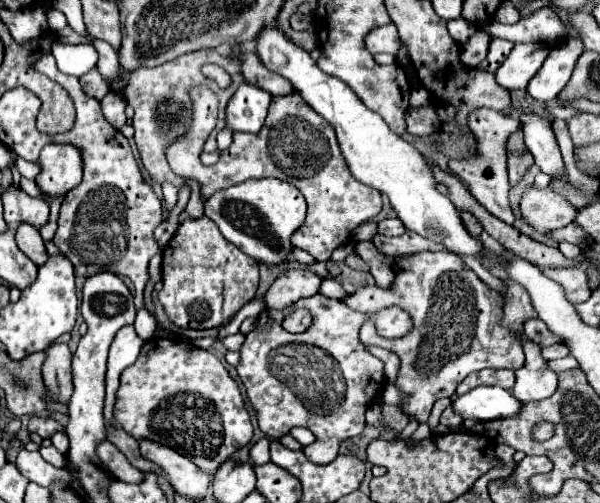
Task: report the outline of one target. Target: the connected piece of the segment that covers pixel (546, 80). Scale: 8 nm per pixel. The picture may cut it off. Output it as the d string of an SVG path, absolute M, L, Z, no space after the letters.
M572 37L572 41L564 41L560 49L552 49L536 77L528 83L526 91L532 95L532 99L548 103L558 97L558 93L566 87L570 73L574 69L576 59L582 55L584 45L578 37Z

